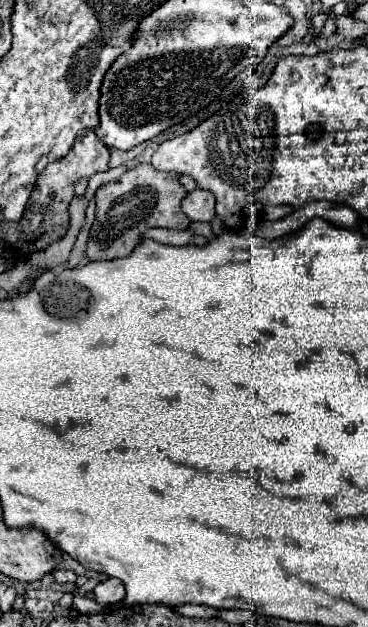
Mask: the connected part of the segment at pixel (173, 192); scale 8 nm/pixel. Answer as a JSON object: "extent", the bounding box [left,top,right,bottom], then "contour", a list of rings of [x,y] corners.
{"extent":[87,165,191,261],"contour":[[[137,165],[121,175],[121,179],[101,185],[97,201],[97,219],[91,227],[87,257],[91,261],[127,257],[139,243],[141,233],[149,227],[187,229],[191,219],[181,211],[181,199],[187,195],[177,173],[159,173],[151,165]]]}

